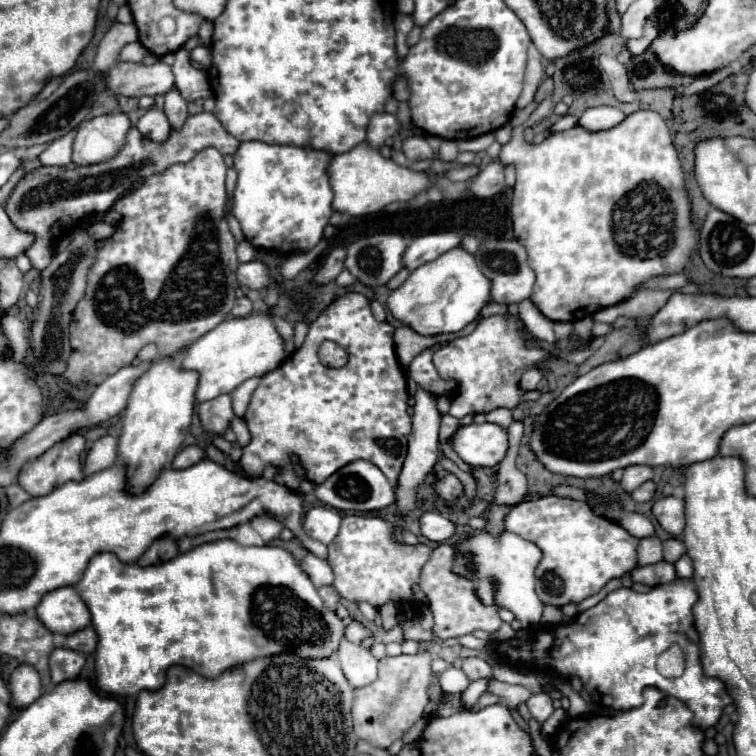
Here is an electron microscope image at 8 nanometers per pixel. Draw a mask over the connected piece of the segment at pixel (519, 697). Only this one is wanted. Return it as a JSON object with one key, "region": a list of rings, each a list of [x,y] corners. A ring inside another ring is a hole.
{"region":[[[491,678],[491,680],[489,680],[487,692],[499,696],[499,698],[501,698],[501,704],[505,704],[509,710],[519,708],[519,704],[525,702],[525,700],[529,700],[529,696],[531,696],[531,692],[529,692],[525,686],[505,684],[505,682],[499,682],[497,678]]]}

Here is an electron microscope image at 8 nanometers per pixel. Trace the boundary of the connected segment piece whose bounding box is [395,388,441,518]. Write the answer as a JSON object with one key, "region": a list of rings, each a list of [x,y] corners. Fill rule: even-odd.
{"region":[[[417,388],[415,394],[415,412],[413,412],[413,432],[409,434],[409,448],[407,448],[407,456],[395,486],[395,504],[397,504],[397,512],[401,518],[409,516],[415,510],[417,504],[417,488],[421,486],[421,482],[425,480],[425,476],[433,470],[433,466],[437,464],[437,446],[439,446],[439,412],[435,406],[435,396],[431,396],[429,392],[425,392],[423,388]]]}

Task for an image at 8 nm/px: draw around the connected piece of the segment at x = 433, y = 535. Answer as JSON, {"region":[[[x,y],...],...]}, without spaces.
{"region":[[[423,512],[419,518],[419,528],[421,536],[437,544],[447,542],[455,534],[455,524],[437,512]]]}

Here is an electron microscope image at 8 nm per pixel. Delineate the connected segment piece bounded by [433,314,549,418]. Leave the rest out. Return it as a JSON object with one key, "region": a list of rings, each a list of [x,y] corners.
{"region":[[[497,314],[479,316],[477,328],[469,336],[455,338],[433,354],[433,364],[443,380],[457,382],[449,414],[463,418],[467,414],[489,414],[495,408],[513,410],[521,402],[519,380],[523,372],[545,358],[549,358],[547,350],[525,346],[519,318],[511,314]]]}

